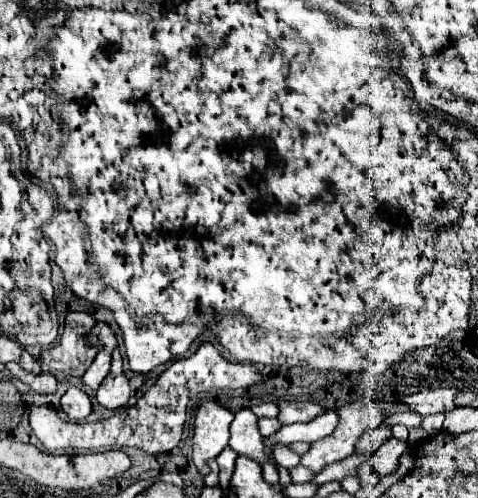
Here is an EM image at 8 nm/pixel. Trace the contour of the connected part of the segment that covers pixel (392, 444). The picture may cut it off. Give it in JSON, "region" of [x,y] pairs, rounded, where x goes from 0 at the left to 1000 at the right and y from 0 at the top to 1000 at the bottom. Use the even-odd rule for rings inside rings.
{"region":[[[818,880],[805,892],[797,892],[797,900],[776,916],[776,932],[789,944],[789,952],[805,956],[805,952],[826,948],[831,944],[831,924],[847,908],[847,900],[851,900],[851,892],[831,884],[831,880]]]}

